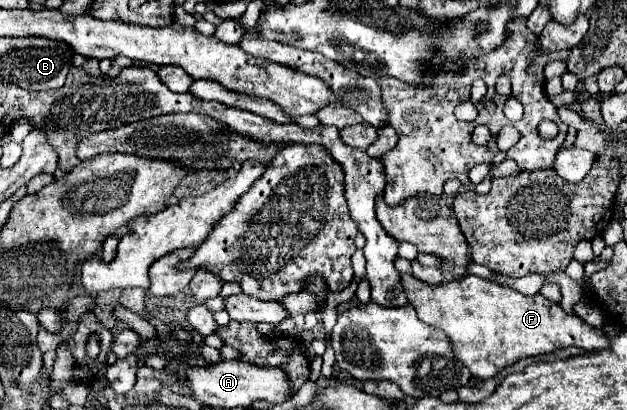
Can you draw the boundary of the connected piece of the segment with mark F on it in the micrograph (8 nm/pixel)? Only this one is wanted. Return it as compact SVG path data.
M402 274L402 286L418 318L444 330L454 356L482 380L496 376L504 366L520 358L550 354L564 346L578 346L588 352L608 348L608 338L600 330L594 330L574 314L566 314L542 294L524 296L508 286L478 276L464 276L462 280L432 286L412 274Z

